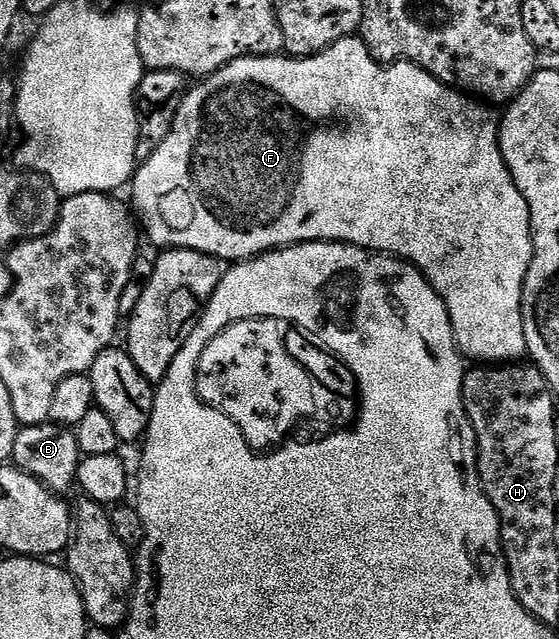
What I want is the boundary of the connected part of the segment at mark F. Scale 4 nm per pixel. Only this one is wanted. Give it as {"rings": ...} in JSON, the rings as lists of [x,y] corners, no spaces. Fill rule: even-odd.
{"rings":[[[357,34],[335,42],[316,56],[244,56],[194,84],[197,85],[186,91],[167,138],[150,156],[140,161],[131,181],[132,207],[143,225],[144,235],[145,232],[149,235],[150,242],[157,250],[183,248],[190,252],[202,252],[222,262],[240,262],[261,256],[264,252],[274,252],[276,248],[289,248],[293,244],[316,240],[353,244],[357,248],[367,248],[370,252],[404,260],[418,268],[443,298],[453,323],[457,346],[468,359],[470,356],[473,362],[517,362],[526,355],[527,338],[521,307],[527,270],[533,261],[529,204],[511,178],[501,153],[498,121],[495,116],[493,120],[484,103],[437,80],[418,64],[394,62],[386,66],[380,63],[369,53],[369,47]]]}

